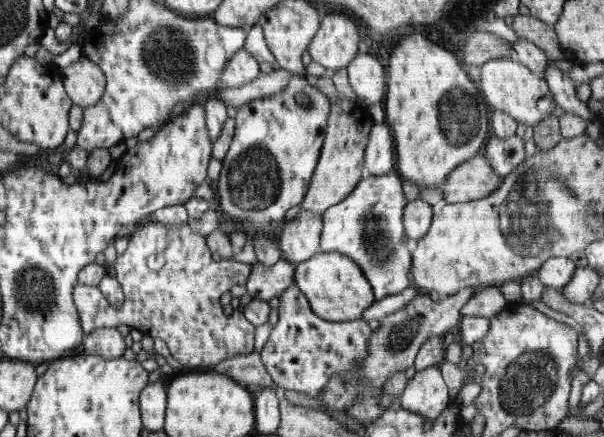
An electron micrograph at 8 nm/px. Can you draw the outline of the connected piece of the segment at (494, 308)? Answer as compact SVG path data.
M500 284L485 286L478 289L470 301L461 307L460 313L462 316L469 315L470 317L487 317L490 319L508 304L500 291Z

